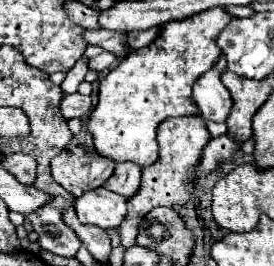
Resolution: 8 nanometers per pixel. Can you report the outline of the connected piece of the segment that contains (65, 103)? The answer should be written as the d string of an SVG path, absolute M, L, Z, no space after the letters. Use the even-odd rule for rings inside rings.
M79 92L75 94L67 94L61 100L61 114L69 120L69 118L83 118L89 110L91 110L91 98L83 96Z

